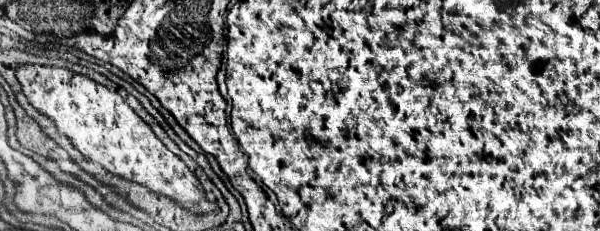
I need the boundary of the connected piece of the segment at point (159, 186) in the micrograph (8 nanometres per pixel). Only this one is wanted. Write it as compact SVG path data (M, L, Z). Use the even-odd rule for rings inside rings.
M20 64L16 68L16 78L22 84L22 92L26 94L28 102L40 114L48 116L58 134L68 136L72 146L80 150L86 160L100 164L110 174L146 186L156 194L174 200L192 214L208 214L216 210L216 204L206 200L198 178L154 136L150 126L136 116L136 112L116 90L110 90L68 68L40 64Z

